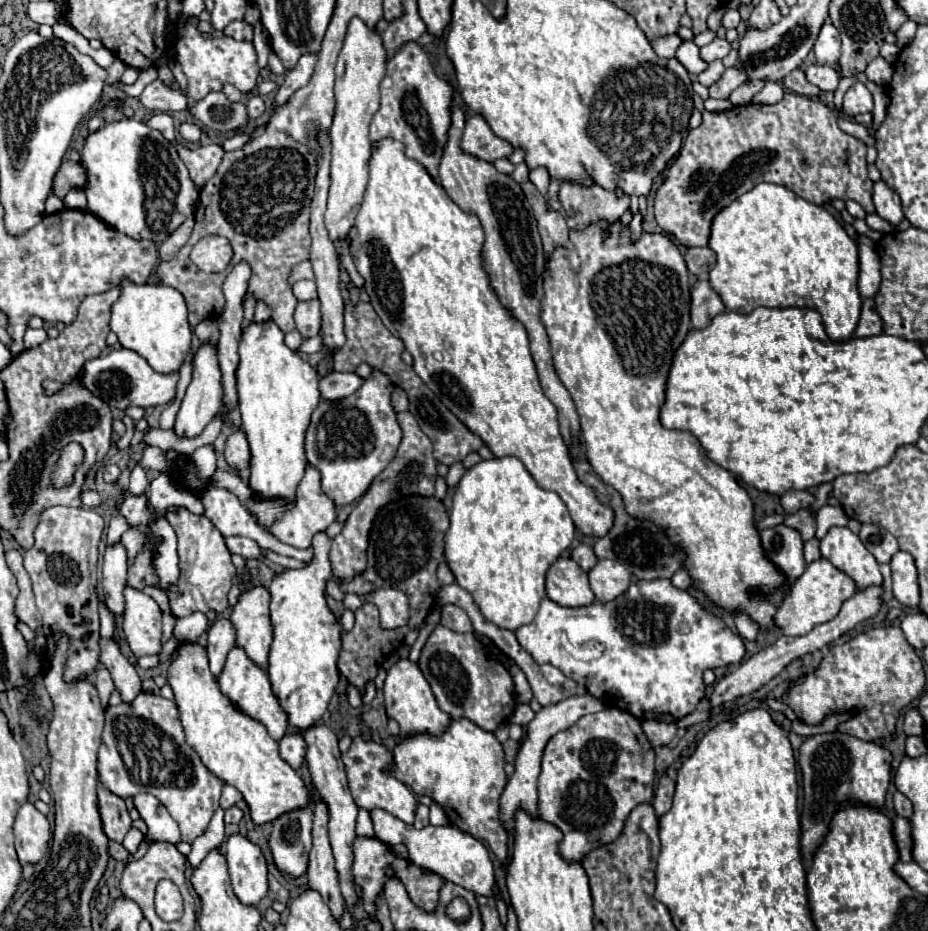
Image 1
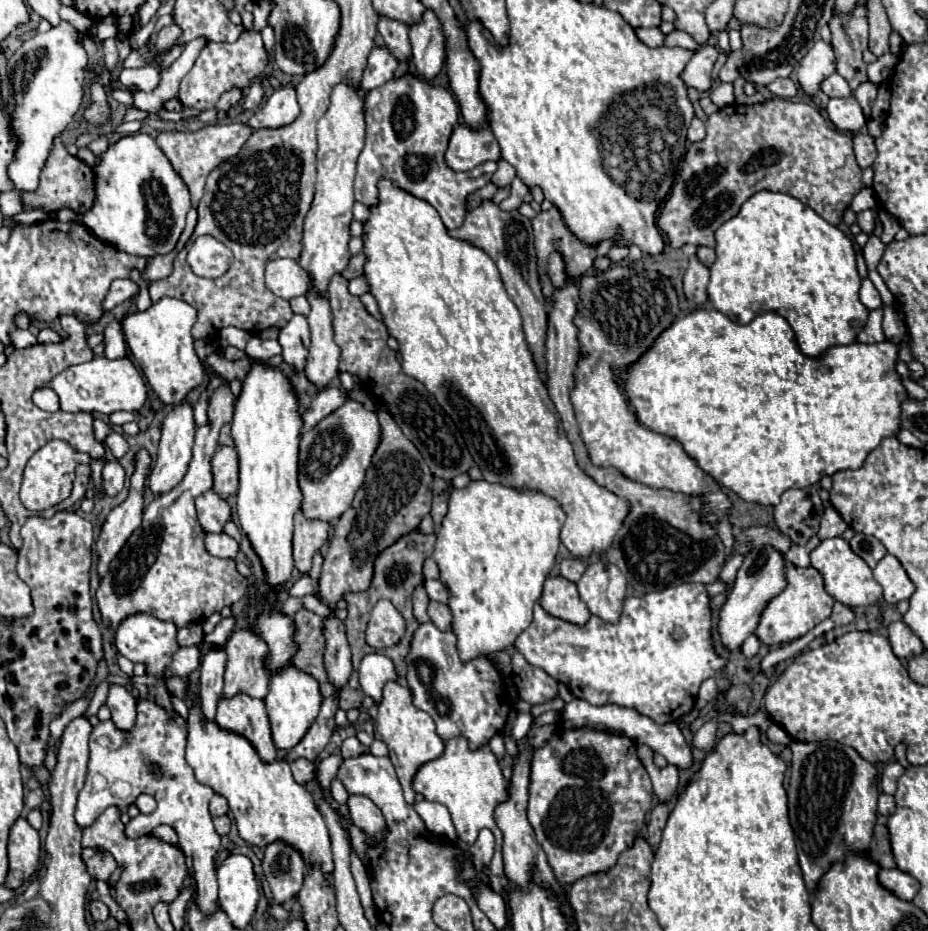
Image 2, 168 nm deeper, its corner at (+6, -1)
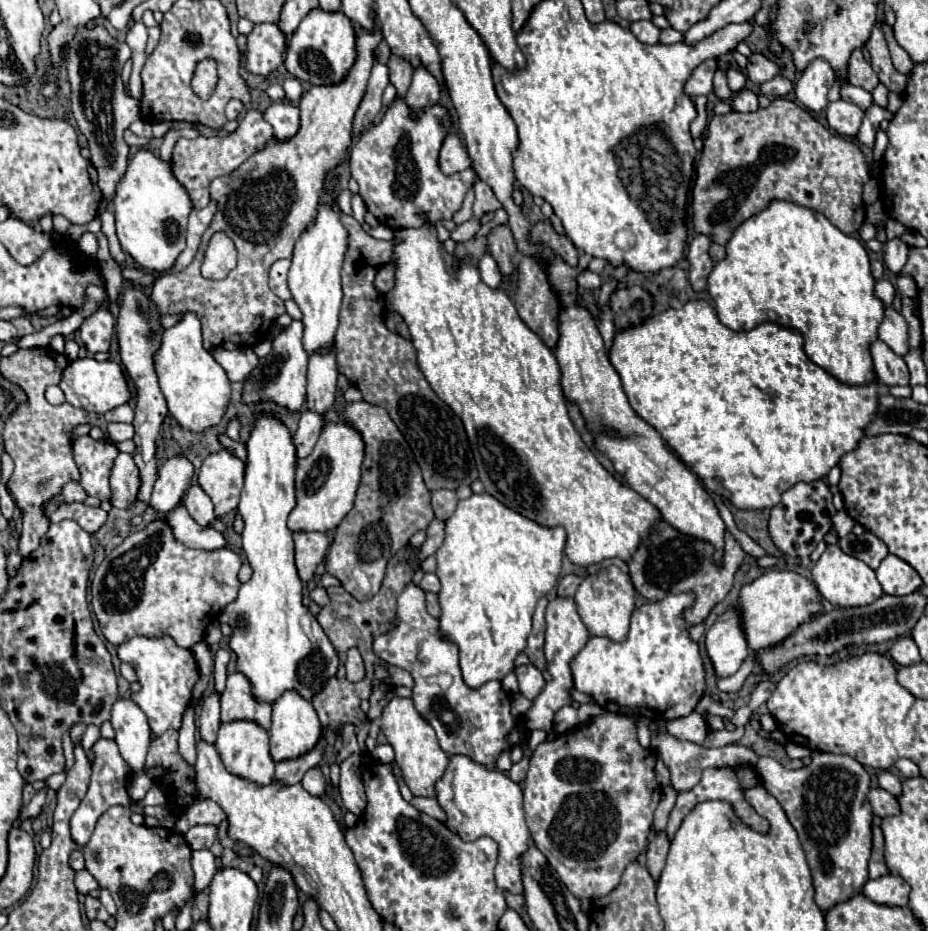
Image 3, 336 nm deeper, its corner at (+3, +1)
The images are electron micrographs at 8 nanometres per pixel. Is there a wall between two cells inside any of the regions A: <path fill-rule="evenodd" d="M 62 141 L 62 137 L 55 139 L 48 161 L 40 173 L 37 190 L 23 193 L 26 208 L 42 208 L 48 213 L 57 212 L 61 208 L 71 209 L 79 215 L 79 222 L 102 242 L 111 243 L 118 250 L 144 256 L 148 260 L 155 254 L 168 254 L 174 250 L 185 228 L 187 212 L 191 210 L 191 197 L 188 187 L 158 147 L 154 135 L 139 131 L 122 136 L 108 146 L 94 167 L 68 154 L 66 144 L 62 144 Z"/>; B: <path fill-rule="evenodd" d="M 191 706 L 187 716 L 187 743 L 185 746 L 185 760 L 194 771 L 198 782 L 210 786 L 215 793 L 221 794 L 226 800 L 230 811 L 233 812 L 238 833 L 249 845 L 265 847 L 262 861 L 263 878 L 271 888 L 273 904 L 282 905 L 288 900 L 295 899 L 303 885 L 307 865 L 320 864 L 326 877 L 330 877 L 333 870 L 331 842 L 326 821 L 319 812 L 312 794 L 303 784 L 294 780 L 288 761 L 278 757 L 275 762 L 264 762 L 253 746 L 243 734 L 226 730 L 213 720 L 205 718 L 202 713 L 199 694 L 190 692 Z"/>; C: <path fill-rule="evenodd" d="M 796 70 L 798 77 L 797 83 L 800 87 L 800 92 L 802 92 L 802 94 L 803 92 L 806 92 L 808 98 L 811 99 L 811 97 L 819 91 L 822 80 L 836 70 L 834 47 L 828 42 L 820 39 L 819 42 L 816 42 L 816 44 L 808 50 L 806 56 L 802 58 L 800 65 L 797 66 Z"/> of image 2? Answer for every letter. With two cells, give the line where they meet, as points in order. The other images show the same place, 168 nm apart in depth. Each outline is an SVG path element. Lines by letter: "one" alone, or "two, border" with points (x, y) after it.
A: two, border (93, 167), (94, 196), (91, 205), (79, 215)
B: two, border (264, 846), (274, 839), (283, 839), (301, 853), (307, 864)
C: one

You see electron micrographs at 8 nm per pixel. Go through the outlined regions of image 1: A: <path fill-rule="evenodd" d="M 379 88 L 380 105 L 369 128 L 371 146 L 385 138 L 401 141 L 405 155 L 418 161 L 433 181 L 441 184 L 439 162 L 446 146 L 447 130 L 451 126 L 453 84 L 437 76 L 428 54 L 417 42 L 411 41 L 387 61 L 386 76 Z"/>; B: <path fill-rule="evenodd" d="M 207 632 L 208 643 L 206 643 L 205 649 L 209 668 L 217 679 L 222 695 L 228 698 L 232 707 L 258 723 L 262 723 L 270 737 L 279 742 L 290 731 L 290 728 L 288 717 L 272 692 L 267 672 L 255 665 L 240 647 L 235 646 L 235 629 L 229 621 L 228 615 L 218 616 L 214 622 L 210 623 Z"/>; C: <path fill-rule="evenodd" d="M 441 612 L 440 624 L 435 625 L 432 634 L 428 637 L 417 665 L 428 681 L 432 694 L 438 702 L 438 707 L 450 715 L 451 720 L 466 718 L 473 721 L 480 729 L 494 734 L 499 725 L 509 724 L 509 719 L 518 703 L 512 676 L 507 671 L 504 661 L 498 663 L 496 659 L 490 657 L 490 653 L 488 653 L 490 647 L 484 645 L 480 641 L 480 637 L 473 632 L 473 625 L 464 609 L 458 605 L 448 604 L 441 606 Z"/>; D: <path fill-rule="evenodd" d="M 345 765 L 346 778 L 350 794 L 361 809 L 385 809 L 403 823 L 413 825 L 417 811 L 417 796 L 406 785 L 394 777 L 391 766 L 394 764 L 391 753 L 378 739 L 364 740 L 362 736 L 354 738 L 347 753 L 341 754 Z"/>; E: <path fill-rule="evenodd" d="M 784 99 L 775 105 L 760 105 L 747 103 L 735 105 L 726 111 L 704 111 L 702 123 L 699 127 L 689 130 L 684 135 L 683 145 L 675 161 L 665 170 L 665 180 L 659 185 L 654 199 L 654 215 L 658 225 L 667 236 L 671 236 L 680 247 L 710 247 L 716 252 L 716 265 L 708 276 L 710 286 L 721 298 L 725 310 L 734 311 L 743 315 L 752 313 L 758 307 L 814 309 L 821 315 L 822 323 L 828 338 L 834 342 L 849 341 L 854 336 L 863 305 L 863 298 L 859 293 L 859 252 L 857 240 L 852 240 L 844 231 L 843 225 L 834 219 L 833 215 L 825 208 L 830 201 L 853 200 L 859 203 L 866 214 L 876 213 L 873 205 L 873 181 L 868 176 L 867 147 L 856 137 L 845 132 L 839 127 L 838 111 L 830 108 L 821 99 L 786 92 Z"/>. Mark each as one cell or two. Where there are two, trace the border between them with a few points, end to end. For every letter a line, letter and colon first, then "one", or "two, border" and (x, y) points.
A: one
B: two, border (234, 645), (227, 653), (225, 663), (217, 680)
C: two, border (440, 624), (458, 632), (472, 632)
D: one
E: two, border (824, 206), (810, 202), (783, 184), (759, 182), (713, 219), (707, 246)

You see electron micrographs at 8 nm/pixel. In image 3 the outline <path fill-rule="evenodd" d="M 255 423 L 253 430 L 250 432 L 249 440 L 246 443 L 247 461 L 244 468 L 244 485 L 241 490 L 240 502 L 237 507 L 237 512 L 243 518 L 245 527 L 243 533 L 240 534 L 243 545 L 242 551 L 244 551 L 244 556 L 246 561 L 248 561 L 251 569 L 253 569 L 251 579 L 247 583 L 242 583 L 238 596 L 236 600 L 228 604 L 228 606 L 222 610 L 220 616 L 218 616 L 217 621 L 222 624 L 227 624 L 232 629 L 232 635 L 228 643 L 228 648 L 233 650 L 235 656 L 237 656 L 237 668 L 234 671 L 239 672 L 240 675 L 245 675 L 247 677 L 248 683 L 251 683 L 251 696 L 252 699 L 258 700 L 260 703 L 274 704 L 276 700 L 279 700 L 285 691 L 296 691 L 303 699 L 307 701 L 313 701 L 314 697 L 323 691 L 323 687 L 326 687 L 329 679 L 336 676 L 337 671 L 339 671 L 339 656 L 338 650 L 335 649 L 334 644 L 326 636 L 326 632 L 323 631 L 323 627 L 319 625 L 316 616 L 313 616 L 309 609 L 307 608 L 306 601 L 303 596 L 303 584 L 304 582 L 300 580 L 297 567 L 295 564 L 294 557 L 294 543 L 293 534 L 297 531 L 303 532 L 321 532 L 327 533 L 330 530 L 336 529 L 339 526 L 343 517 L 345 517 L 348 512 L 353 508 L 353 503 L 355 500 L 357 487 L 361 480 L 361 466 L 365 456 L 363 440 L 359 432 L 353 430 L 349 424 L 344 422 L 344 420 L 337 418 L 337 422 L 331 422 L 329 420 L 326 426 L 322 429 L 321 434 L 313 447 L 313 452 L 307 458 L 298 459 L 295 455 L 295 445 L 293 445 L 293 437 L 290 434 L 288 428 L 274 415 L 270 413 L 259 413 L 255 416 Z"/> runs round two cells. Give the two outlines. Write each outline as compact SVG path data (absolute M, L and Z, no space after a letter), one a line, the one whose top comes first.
M259 413L255 416L253 430L246 443L247 461L244 468L244 485L241 490L237 512L243 518L245 527L240 534L242 551L246 561L253 569L251 579L242 583L236 600L222 610L217 621L232 629L228 648L237 656L237 668L234 671L247 677L251 683L252 699L260 703L274 704L285 691L296 691L303 699L313 701L323 691L329 679L339 671L338 650L326 636L316 616L307 608L303 596L303 584L300 580L294 557L293 534L287 526L291 510L296 505L295 479L298 458L295 455L293 437L288 428L274 415Z
M329 420L307 458L296 464L296 505L291 510L287 526L291 532L327 533L339 526L353 508L357 487L361 480L361 466L365 456L363 440L344 420Z

